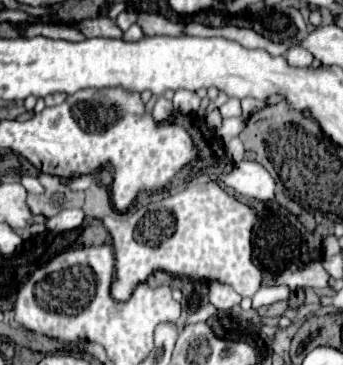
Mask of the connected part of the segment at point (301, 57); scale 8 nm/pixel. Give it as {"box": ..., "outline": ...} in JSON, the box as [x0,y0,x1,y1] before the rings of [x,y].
{"box":[286,46,314,68],"outline":[[[294,46],[286,52],[286,62],[294,68],[308,68],[312,64],[312,60],[314,60],[314,56],[302,46]]]}

